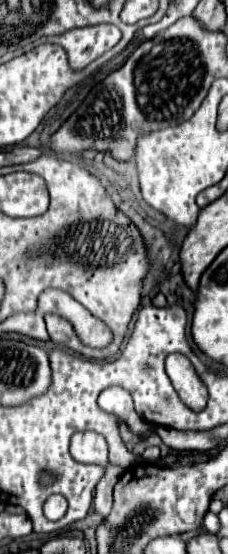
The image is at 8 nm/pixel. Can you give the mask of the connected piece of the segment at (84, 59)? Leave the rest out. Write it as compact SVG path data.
M92 25L54 37L44 37L44 41L64 47L72 69L84 69L120 41L120 29L116 25Z

